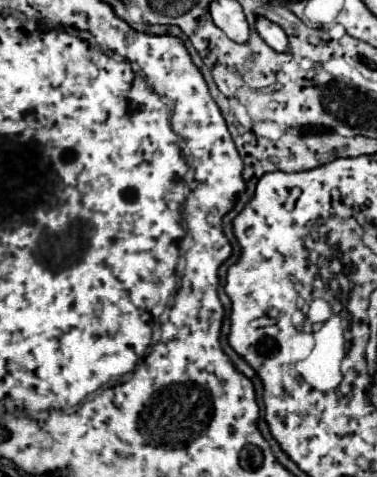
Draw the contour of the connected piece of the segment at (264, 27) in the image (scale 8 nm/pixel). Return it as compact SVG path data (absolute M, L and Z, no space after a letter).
M257 17L257 33L261 35L261 39L265 39L265 43L271 49L275 49L279 53L289 51L289 39L287 39L285 31L279 25L275 25L275 23L271 23L271 21L263 19L263 17Z

